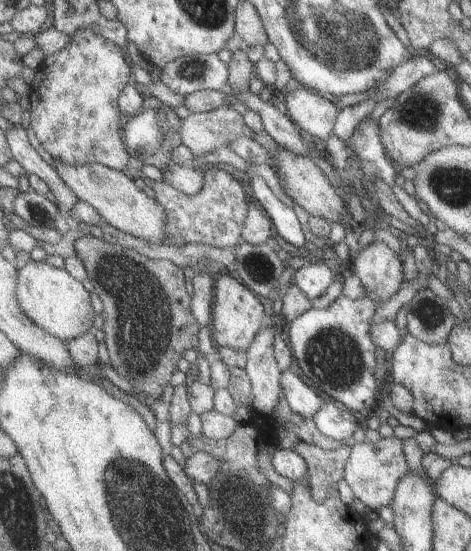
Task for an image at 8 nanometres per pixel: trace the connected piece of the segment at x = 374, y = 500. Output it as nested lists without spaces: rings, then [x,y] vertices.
[[[387,431],[379,442],[373,443],[366,439],[350,448],[349,458],[343,468],[343,480],[349,485],[357,500],[375,511],[392,502],[395,486],[407,472],[411,470],[403,453],[403,442]]]

